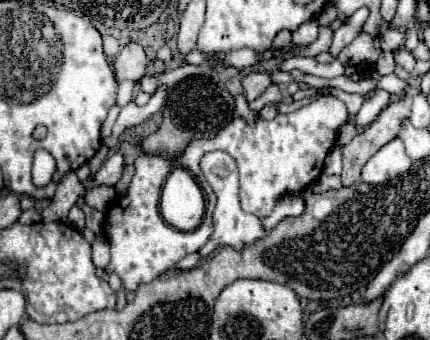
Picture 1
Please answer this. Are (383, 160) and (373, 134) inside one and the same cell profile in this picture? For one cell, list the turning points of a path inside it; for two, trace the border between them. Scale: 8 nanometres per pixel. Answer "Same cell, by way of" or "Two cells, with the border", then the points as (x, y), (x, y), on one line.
Two cells, with the border (362, 183), (362, 169), (367, 160), (385, 144), (399, 137)

